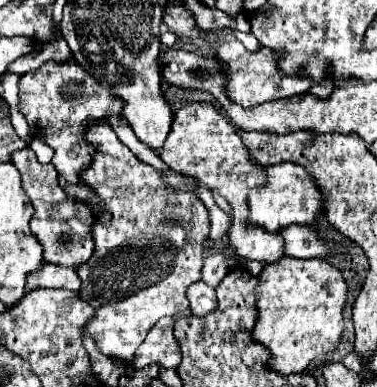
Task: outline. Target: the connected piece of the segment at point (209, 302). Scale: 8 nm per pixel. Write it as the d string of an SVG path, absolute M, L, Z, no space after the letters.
M203 281L199 283L193 283L187 291L187 297L189 297L189 309L193 315L197 317L205 317L207 313L215 311L217 307L217 295L215 295L215 289L205 285Z

